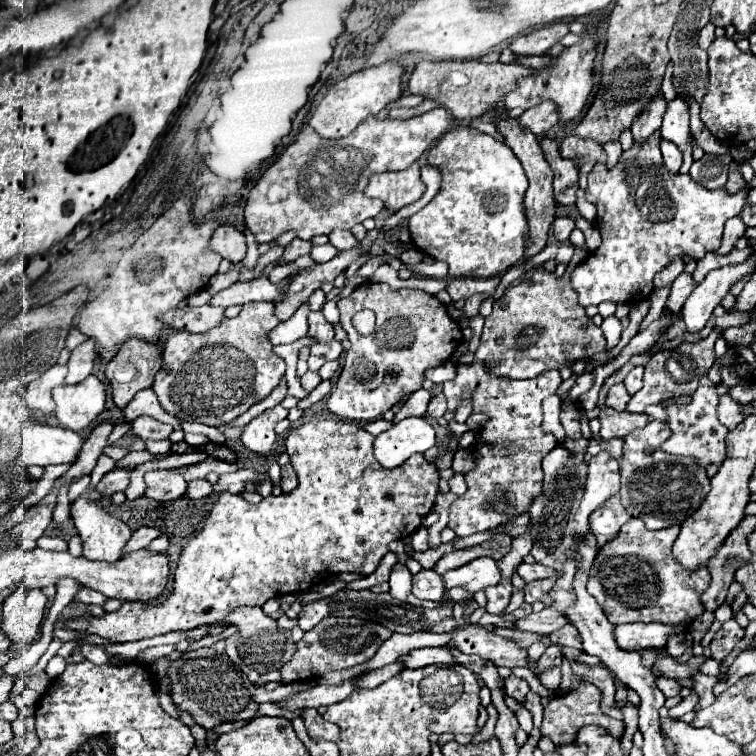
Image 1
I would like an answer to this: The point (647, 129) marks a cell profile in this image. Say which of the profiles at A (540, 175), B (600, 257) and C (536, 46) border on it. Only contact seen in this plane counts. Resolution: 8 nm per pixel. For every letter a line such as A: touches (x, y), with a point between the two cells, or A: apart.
A: apart
B: touches (646, 140)
C: apart

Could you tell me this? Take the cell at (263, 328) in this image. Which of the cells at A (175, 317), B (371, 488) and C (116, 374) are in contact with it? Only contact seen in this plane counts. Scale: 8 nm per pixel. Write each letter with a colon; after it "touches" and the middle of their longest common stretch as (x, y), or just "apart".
A: touches (197, 332)
B: apart
C: touches (159, 369)

